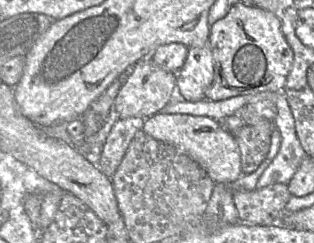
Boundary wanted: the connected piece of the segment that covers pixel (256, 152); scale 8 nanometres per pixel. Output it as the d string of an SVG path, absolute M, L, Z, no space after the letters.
M264 120L257 125L245 125L234 134L240 152L242 174L254 172L265 160L273 129L272 121Z

